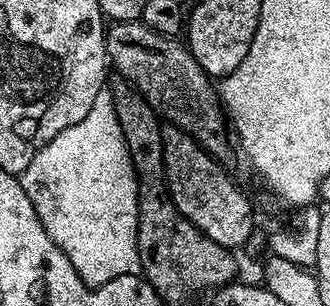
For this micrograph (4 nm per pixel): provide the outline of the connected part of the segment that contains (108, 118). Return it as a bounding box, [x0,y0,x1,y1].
[19,89,142,287]

